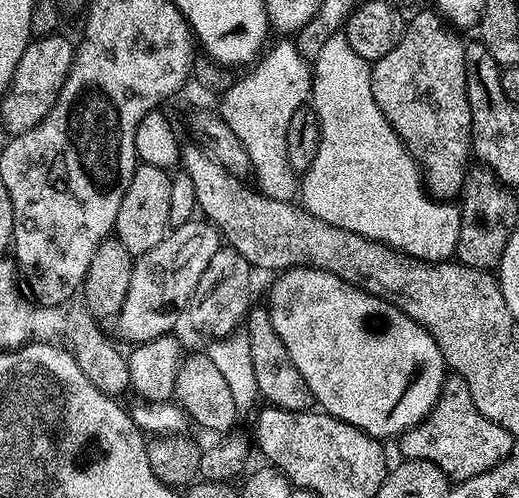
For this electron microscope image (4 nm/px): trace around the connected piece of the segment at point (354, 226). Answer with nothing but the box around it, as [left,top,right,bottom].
[298,31,459,261]

